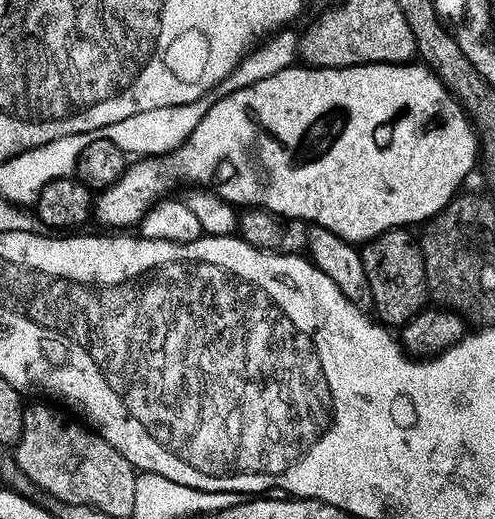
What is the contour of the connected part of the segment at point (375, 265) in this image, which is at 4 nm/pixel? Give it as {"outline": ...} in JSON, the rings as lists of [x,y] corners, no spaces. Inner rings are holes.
{"outline":[[[404,229],[387,231],[363,244],[360,256],[370,285],[370,307],[381,324],[399,329],[423,311],[430,296],[419,246]],[[376,310],[376,311],[375,311]]]}

